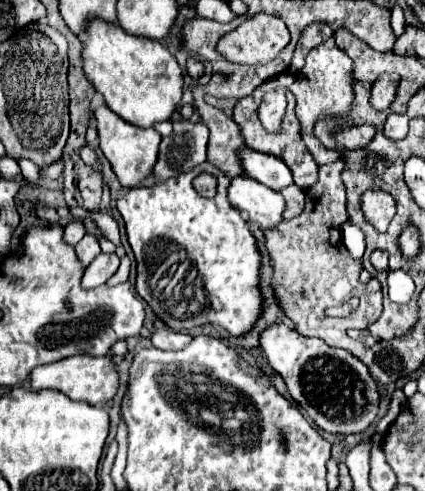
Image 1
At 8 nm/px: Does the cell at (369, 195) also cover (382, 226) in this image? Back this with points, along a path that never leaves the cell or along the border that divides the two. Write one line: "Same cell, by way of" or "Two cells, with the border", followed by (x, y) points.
Same cell, by way of (379, 211)

